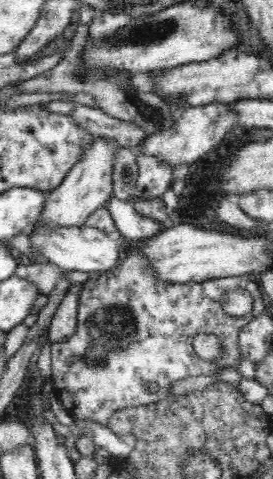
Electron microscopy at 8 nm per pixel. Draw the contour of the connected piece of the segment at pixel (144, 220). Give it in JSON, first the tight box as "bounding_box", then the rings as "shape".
{"bounding_box":[106,195,172,241],"shape":[[[114,195],[108,199],[106,208],[125,241],[143,241],[172,224],[172,222],[153,221],[153,219],[137,213],[131,201],[119,200]]]}

